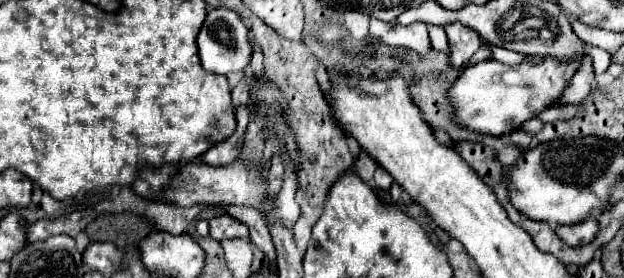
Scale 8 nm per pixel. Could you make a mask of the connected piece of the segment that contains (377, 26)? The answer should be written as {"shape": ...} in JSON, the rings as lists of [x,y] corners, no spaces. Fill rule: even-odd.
{"shape":[[[371,20],[369,26],[369,36],[379,38],[381,42],[389,46],[405,46],[421,56],[427,54],[429,50],[429,36],[427,36],[427,24],[425,22],[413,22],[413,24],[399,24],[399,22],[381,22],[381,20]]]}

